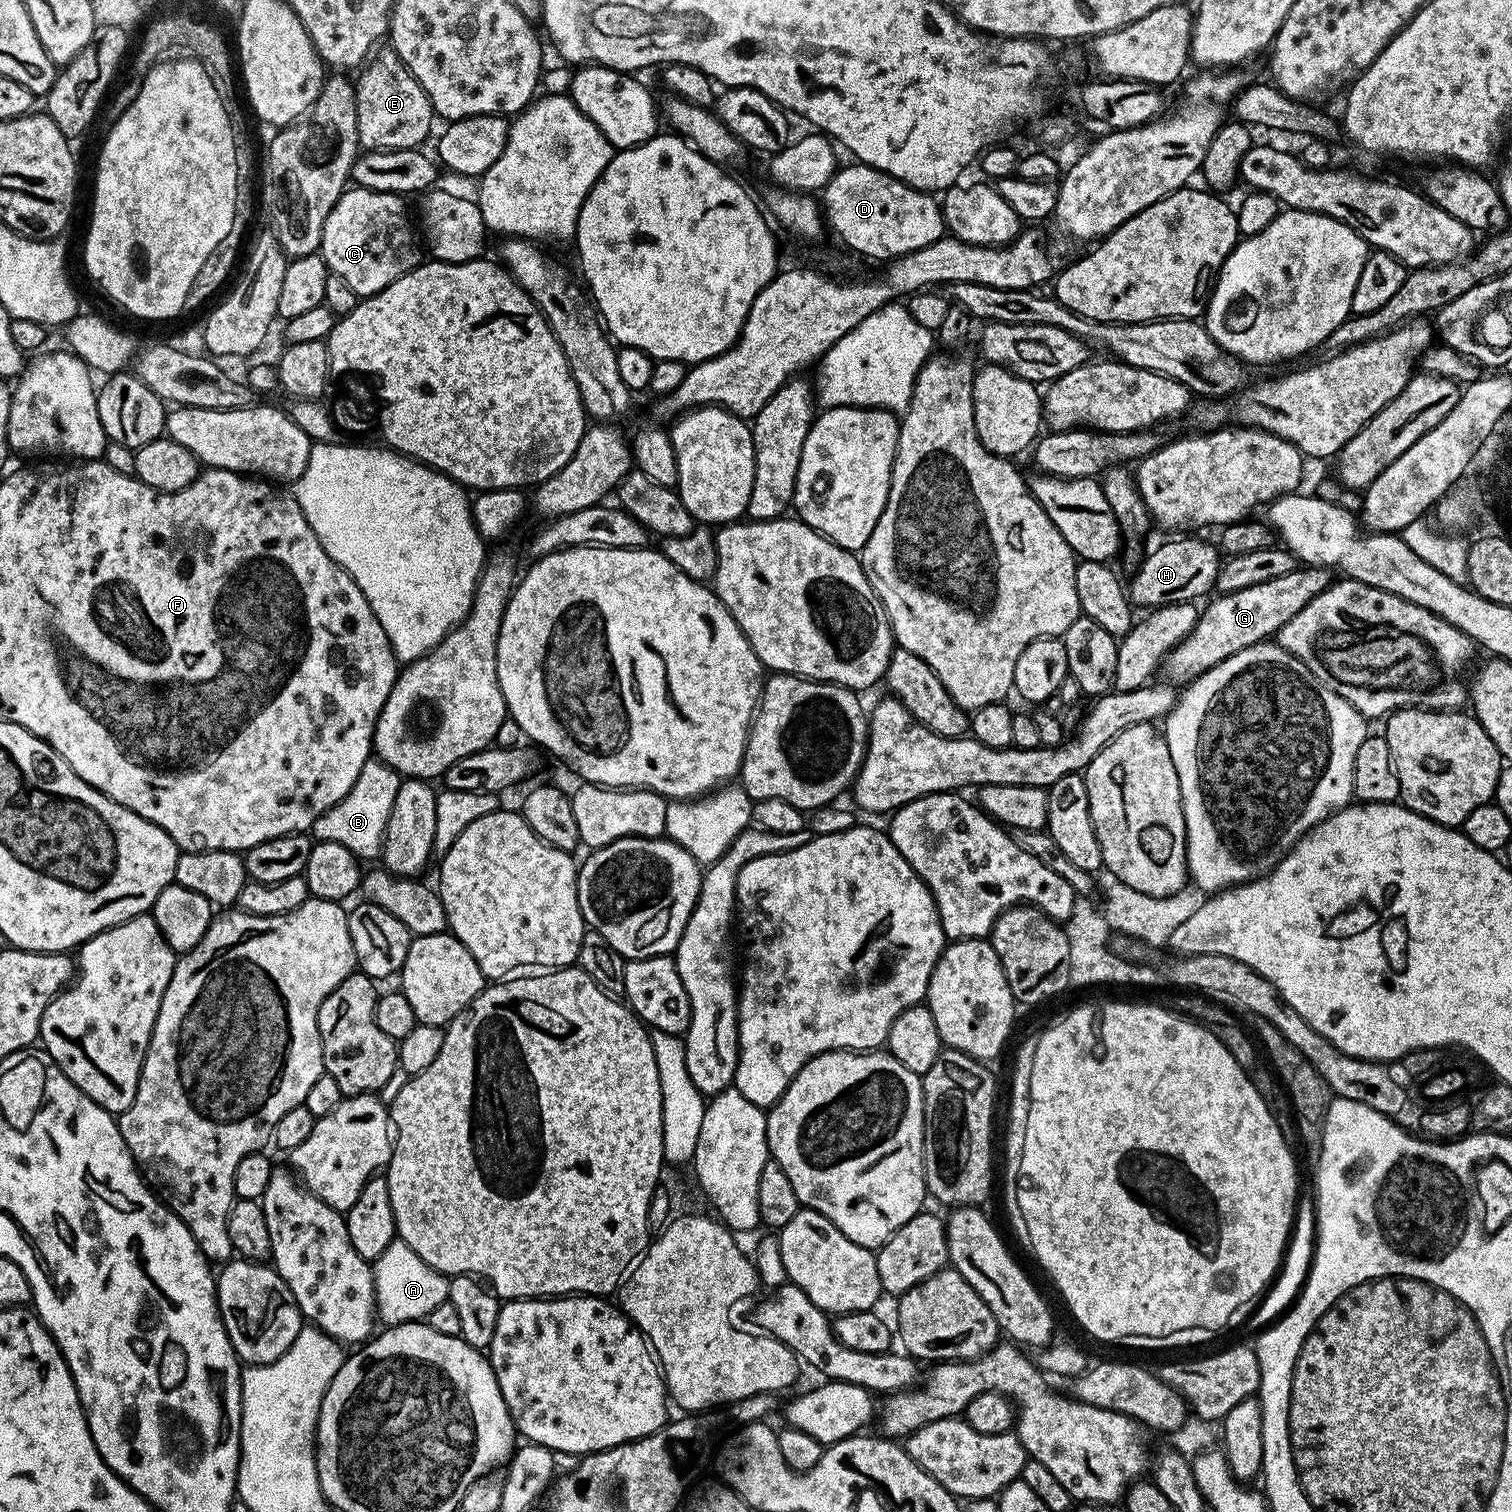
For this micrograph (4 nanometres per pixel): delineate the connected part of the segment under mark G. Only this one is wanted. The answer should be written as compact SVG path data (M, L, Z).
M1298 566L1290 574L1282 574L1282 578L1270 578L1270 582L1246 586L1246 590L1225 592L1217 595L1217 600L1209 599L1209 604L1197 615L1194 630L1190 630L1187 638L1168 652L1162 672L1169 676L1167 679L1173 685L1187 685L1218 662L1238 654L1238 650L1246 650L1246 646L1263 644L1275 637L1280 628L1302 610L1302 606L1309 604L1333 580L1333 573L1327 568Z

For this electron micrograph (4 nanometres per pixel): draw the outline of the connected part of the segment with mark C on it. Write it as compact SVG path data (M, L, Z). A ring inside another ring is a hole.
M352 186L341 194L326 218L318 255L324 259L329 273L356 292L357 297L373 296L386 290L390 282L414 271L422 263L422 256L416 253L416 236L412 233L412 224L408 221L408 208L404 205L404 200L403 195L394 192L375 192Z

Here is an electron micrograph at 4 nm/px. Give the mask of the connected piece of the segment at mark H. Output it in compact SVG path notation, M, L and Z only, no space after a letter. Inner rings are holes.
M1168 540L1156 549L1149 551L1141 560L1139 568L1131 573L1132 585L1127 585L1127 596L1137 609L1155 610L1168 604L1183 604L1185 602L1199 601L1199 596L1207 597L1213 591L1216 575L1220 572L1222 563L1221 553L1215 543L1207 544L1204 540Z

